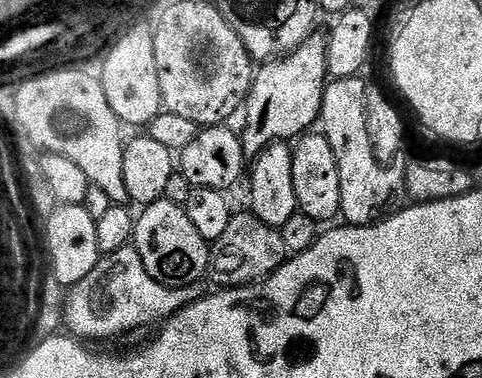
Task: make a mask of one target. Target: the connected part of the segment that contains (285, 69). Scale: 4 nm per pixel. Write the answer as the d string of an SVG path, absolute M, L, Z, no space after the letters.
M311 36L294 53L264 62L256 70L243 106L245 126L239 129L246 158L256 159L269 145L292 142L318 124L329 77L325 42L324 36Z

